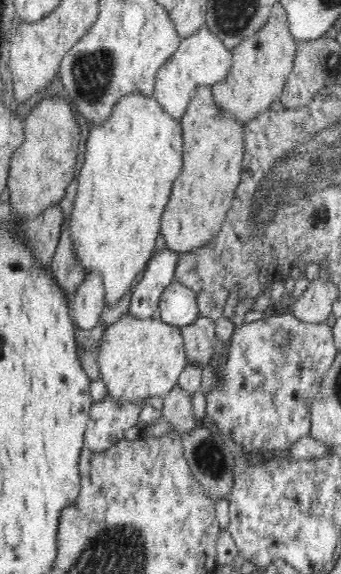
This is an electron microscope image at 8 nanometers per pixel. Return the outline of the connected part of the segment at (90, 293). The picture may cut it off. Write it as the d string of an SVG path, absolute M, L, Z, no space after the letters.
M97 271L88 272L79 290L69 299L70 316L76 329L93 329L105 305L105 286Z

